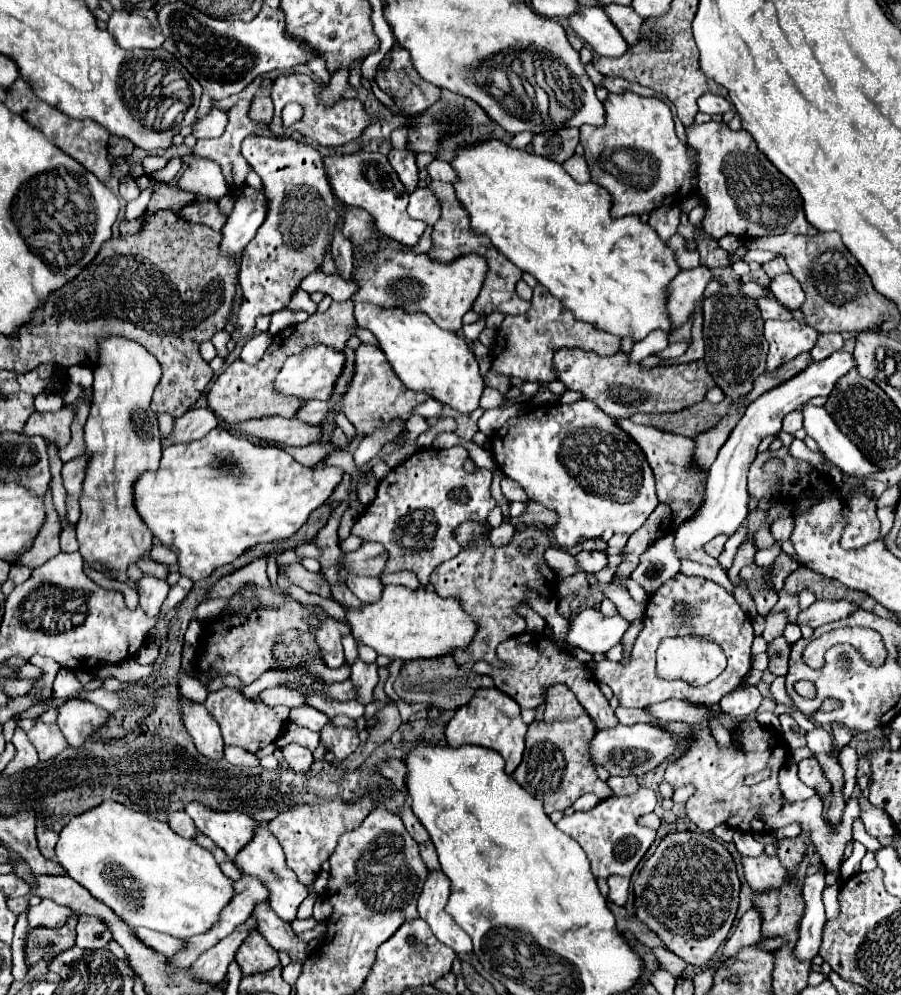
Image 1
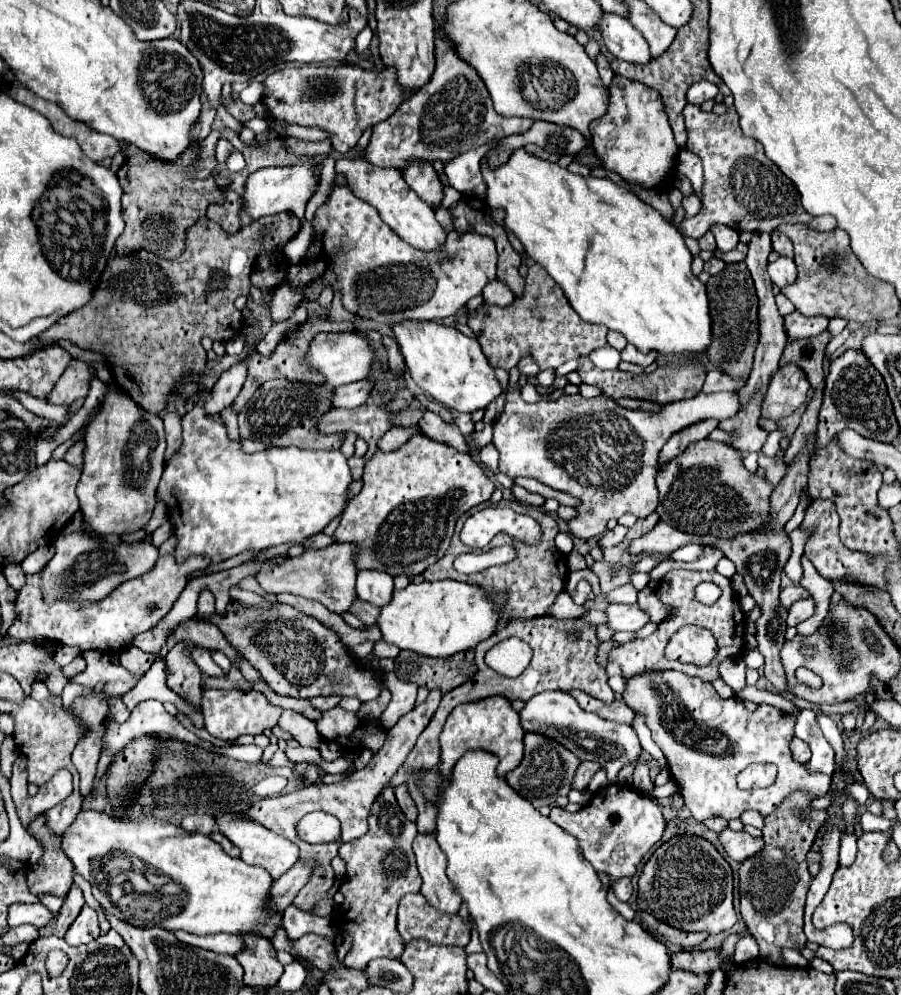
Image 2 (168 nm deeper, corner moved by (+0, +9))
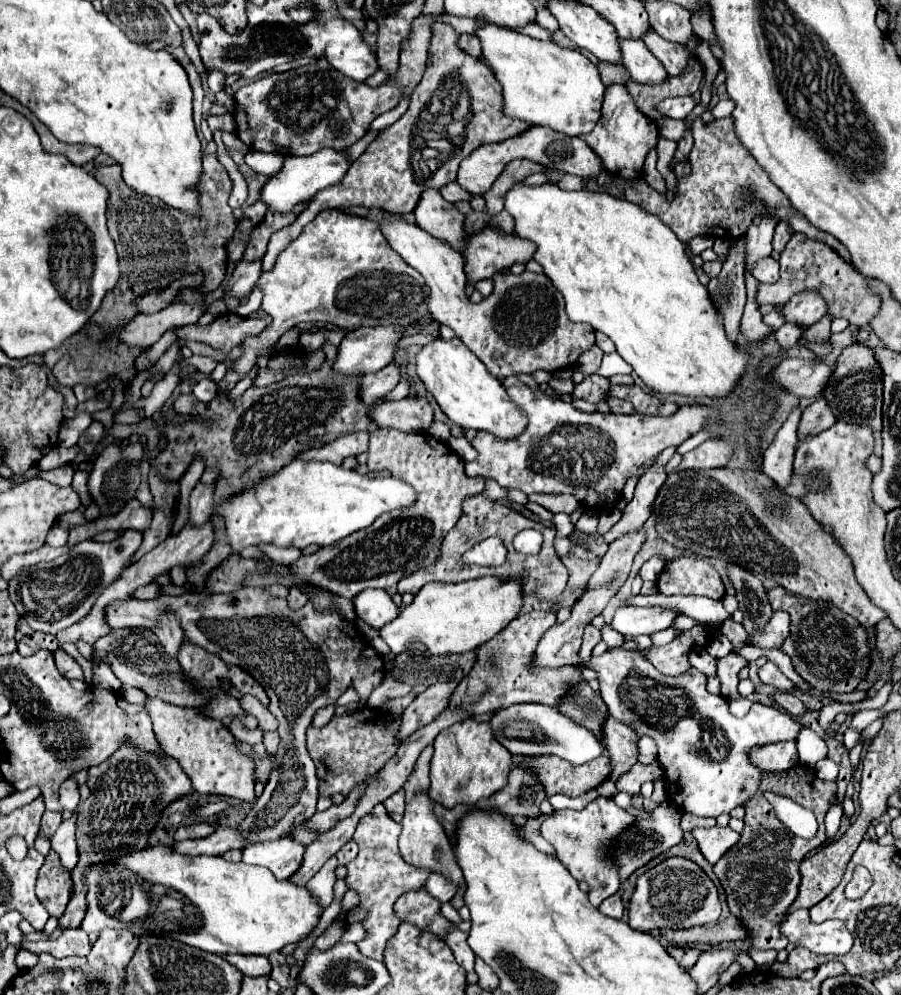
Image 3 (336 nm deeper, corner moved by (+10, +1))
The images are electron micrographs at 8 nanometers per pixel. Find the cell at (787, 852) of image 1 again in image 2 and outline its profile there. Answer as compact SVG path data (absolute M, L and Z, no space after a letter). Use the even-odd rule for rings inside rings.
M792 792L792 796L764 820L764 848L756 856L740 862L740 914L760 946L760 958L772 964L782 964L780 948L804 948L806 944L802 930L804 900L810 888L806 852L814 844L828 814L824 810L810 810L808 820L798 820L792 808L806 808L814 798L816 796L808 796L808 792Z

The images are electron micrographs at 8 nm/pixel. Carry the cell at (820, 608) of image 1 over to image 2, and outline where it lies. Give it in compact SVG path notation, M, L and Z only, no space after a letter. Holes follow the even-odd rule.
M808 598L808 600L798 600L790 606L788 610L788 626L798 626L800 622L808 620L810 616L814 614L814 600Z

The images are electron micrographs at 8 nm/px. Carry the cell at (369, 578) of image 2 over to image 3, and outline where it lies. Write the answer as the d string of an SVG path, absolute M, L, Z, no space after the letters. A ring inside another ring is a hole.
M366 588L364 592L352 598L356 616L374 628L382 628L382 624L394 620L398 616L398 606L384 590Z

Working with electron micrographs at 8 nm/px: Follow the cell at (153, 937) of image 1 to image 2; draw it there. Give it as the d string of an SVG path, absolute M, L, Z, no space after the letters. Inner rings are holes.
M176 932L176 936L184 944L212 950L212 952L220 952L220 954L230 954L230 956L236 956L246 948L244 940L240 936L232 936L232 934L212 934L212 936L196 936L194 934L192 936L188 932Z

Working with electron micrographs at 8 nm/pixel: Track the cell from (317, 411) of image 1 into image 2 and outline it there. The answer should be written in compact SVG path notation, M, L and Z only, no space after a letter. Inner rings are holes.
M370 380L344 384L344 386L336 388L332 404L336 408L356 408L356 406L362 406L368 400L368 396L372 394L372 390L374 390L374 384Z

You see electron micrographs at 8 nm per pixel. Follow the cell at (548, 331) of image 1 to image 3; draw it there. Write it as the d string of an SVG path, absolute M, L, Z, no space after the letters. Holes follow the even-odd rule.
M388 218L380 222L382 236L390 244L394 252L400 254L400 258L416 268L426 284L430 286L430 314L436 322L450 326L456 336L480 358L480 362L486 366L486 370L492 372L498 380L506 376L514 376L518 372L532 374L536 370L544 372L554 372L554 370L564 370L564 368L574 368L578 356L594 346L594 330L590 324L574 324L568 320L564 312L564 300L562 294L550 284L550 280L544 274L536 272L522 272L518 276L510 272L498 272L494 276L494 292L492 296L484 298L480 304L472 304L466 298L466 276L464 276L464 258L460 252L456 252L448 242L434 238L426 234L418 224L410 224L404 218Z

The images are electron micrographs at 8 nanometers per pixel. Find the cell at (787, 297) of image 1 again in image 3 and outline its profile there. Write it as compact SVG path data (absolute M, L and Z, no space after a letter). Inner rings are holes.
M768 256L766 260L760 260L754 266L754 278L758 282L764 282L764 284L778 282L778 262L772 256Z

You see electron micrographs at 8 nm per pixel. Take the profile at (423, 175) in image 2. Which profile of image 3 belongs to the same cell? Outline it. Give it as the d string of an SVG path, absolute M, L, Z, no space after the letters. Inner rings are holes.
M426 188L414 208L416 224L428 234L446 240L454 250L462 250L464 214L456 212L436 188Z

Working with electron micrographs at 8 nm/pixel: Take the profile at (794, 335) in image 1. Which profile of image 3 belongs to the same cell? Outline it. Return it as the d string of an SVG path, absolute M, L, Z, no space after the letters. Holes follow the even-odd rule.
M810 292L802 294L802 296L794 296L792 304L784 306L786 322L798 324L804 330L810 328L812 324L816 324L824 316L826 316L826 304L822 304L820 296L814 296Z

